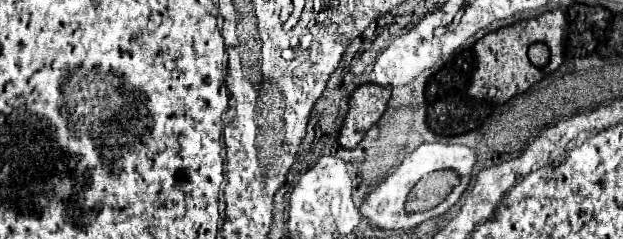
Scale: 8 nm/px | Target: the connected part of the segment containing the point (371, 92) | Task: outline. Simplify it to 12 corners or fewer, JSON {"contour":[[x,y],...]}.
{"contour":[[360,85],[338,143],[354,149],[366,131],[380,121],[390,87]]}

